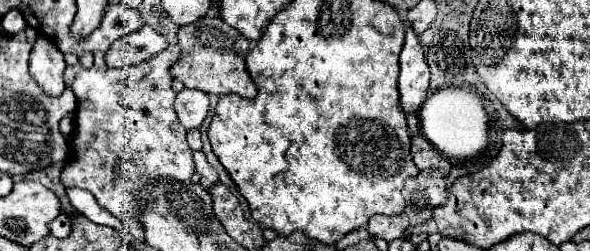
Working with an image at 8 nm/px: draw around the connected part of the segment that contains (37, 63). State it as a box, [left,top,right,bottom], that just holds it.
[30,36,64,96]

